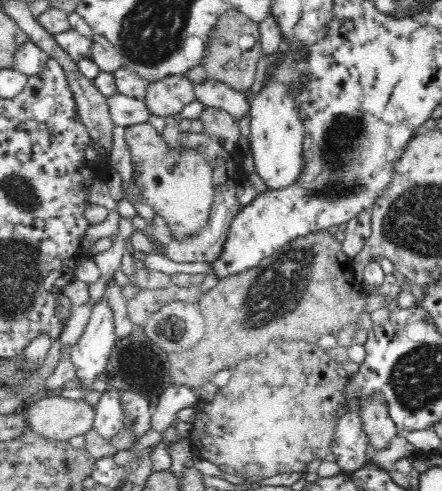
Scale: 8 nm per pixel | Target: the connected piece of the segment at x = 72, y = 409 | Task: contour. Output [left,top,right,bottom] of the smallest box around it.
[25,397,95,441]

